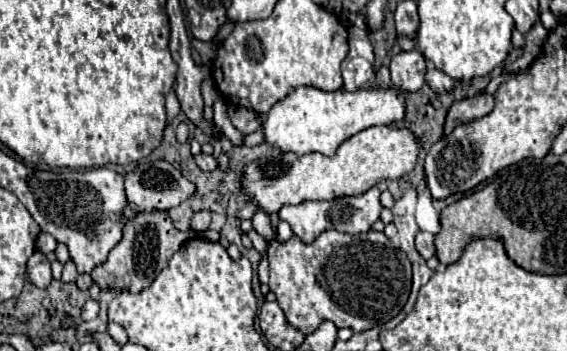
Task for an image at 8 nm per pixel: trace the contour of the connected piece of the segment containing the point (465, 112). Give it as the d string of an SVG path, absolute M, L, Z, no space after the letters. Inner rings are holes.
M477 94L473 98L455 102L447 114L445 134L451 134L455 130L455 126L459 126L459 124L467 124L467 122L487 116L493 110L493 106L495 106L493 94Z

